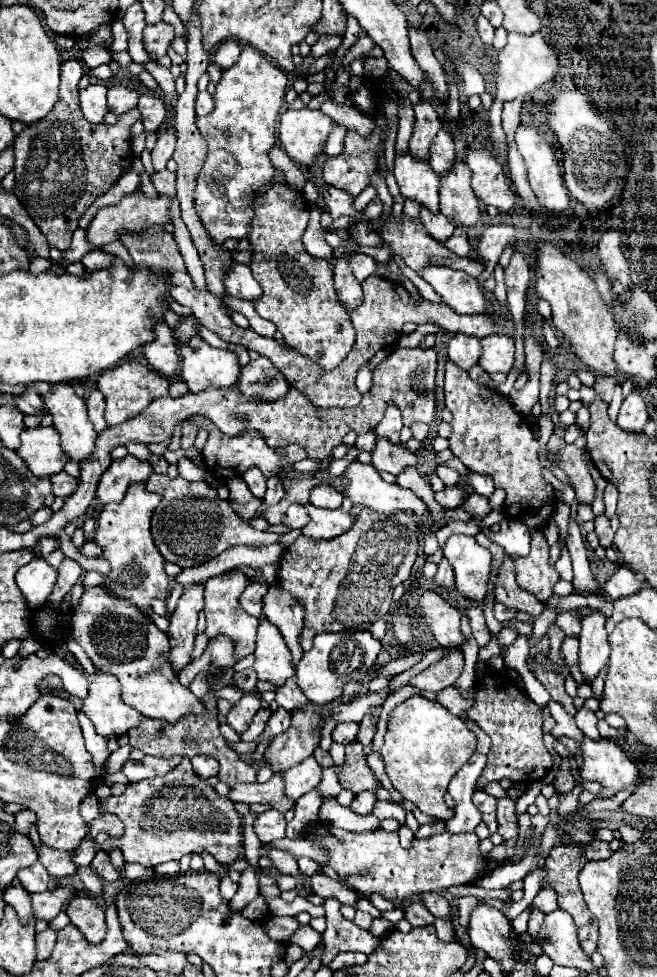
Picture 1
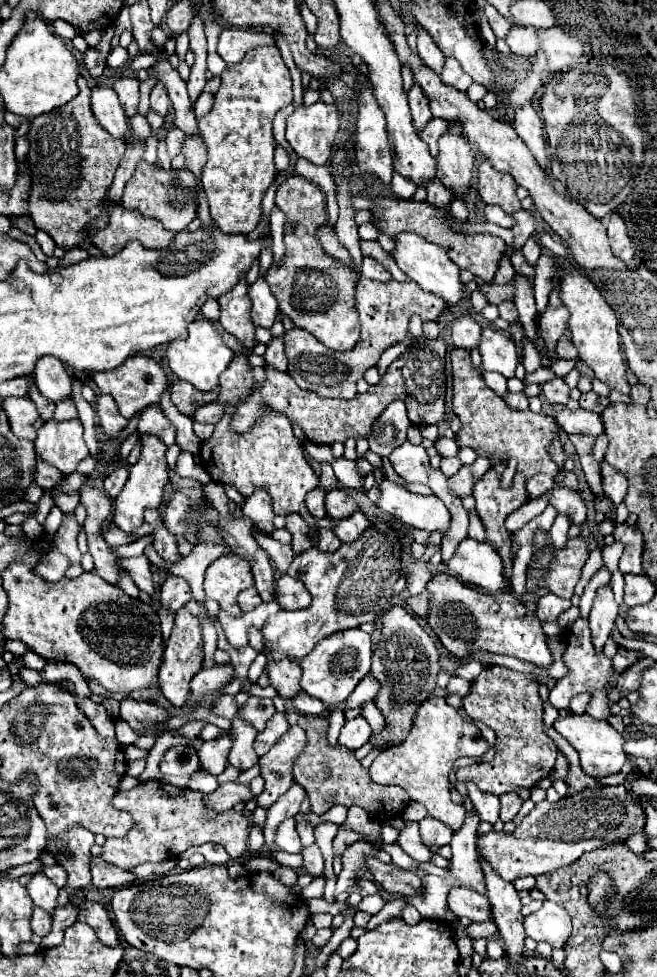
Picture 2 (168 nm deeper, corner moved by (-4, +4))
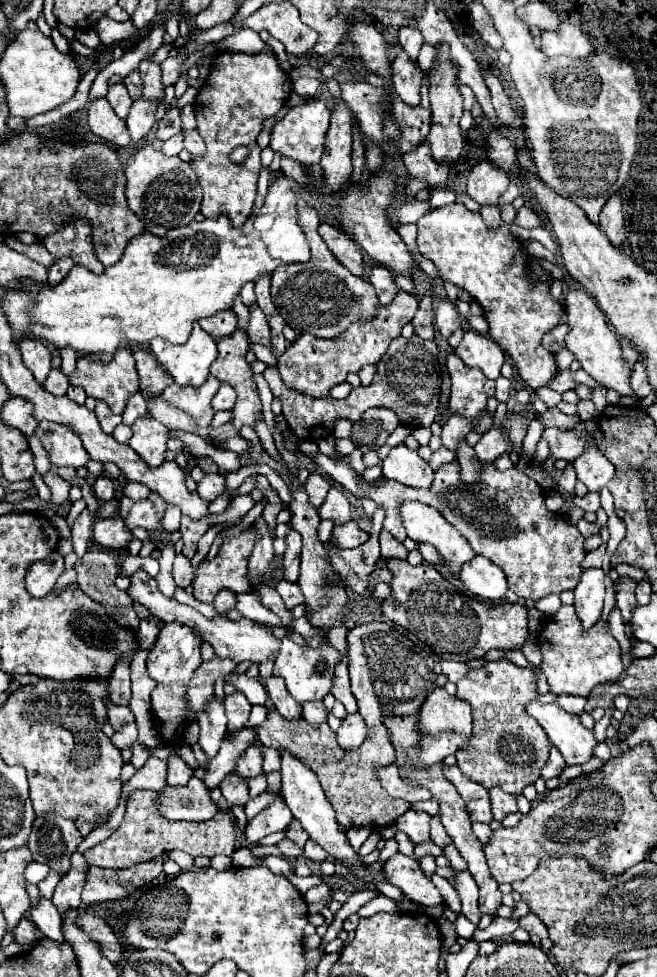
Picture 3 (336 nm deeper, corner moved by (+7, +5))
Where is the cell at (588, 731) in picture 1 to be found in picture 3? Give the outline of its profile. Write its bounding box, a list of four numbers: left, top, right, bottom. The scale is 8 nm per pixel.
[540,605,622,697]

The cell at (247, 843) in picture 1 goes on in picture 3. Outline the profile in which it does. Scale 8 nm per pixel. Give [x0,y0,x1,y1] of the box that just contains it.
[236,745,264,777]

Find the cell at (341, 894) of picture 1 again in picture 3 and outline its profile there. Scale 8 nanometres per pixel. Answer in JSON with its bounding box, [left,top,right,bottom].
[286,819,310,849]

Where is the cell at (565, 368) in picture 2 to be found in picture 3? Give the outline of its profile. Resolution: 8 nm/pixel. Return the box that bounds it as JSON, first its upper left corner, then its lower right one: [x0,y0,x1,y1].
[554,349,574,371]

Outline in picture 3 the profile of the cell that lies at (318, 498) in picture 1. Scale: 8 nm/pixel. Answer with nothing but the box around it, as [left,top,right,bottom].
[318,487,352,525]

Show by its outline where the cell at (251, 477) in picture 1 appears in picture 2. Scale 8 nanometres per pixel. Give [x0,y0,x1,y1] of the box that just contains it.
[243,490,277,534]

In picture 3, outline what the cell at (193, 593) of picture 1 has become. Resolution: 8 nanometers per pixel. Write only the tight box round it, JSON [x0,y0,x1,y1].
[146,623,202,743]

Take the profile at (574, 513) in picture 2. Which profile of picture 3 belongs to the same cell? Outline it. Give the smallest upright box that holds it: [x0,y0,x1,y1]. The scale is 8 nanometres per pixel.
[554,463,576,493]

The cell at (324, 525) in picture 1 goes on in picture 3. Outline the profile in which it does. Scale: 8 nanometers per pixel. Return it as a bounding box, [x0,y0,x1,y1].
[332,521,368,549]

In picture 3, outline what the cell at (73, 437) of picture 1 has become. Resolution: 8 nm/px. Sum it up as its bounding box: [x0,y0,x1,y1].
[20,337,50,385]

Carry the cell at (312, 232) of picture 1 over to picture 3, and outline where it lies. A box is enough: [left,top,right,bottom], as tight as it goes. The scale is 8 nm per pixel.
[318,223,364,275]

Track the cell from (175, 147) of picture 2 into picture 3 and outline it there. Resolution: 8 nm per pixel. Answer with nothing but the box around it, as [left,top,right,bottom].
[162,133,184,155]

